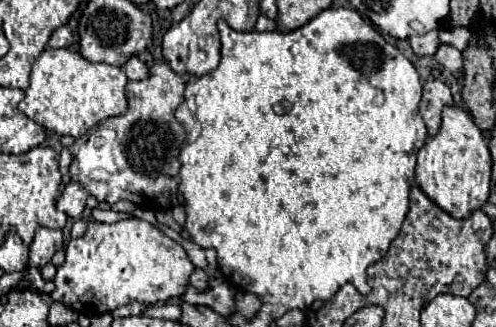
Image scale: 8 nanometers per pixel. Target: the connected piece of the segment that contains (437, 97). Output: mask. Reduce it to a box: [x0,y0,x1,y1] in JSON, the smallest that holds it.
[419,79,453,135]

